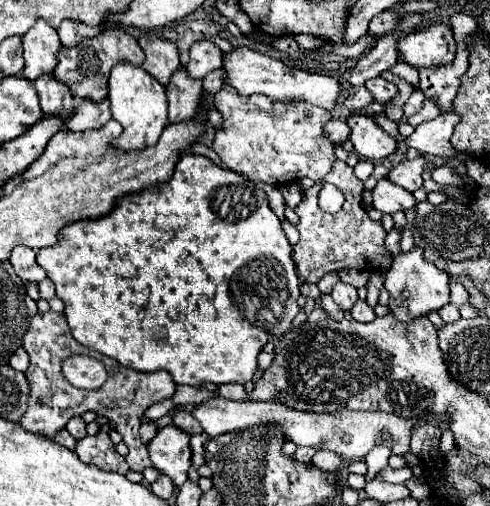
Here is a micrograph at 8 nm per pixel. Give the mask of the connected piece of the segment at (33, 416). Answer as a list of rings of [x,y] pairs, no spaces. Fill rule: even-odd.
[[[53,311],[37,313],[31,319],[31,327],[23,335],[23,347],[31,359],[31,365],[25,371],[25,375],[31,383],[31,403],[19,423],[29,433],[53,439],[61,429],[65,429],[65,425],[69,423],[71,417],[83,415],[85,411],[93,411],[93,413],[105,415],[109,419],[109,427],[123,435],[123,443],[129,447],[129,453],[125,459],[127,459],[127,465],[131,471],[143,471],[143,469],[151,467],[147,445],[143,445],[143,441],[139,437],[139,425],[143,423],[143,413],[149,405],[163,401],[175,393],[175,383],[167,371],[141,373],[141,371],[123,367],[121,363],[117,363],[111,357],[103,357],[101,353],[83,347],[81,343],[77,343],[73,339],[73,335],[67,327],[65,315],[53,313]],[[75,353],[89,355],[89,357],[103,361],[109,375],[107,375],[107,381],[103,383],[101,389],[97,389],[97,391],[79,389],[63,379],[63,375],[59,373],[61,363],[63,363],[63,359],[67,359],[69,355],[75,355]]]

